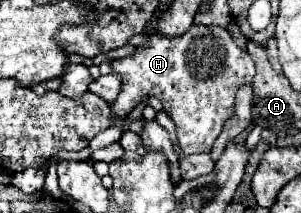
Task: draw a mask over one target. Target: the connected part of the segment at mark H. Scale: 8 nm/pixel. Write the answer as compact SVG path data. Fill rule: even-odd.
M192 24L182 36L168 38L146 28L148 40L134 54L112 60L112 72L122 78L122 88L112 108L112 124L96 134L92 150L110 146L120 140L122 120L140 104L140 100L156 96L162 100L164 112L172 118L178 132L182 154L210 152L222 126L234 116L236 92L254 78L254 62L246 50L238 48L230 32L222 26Z

